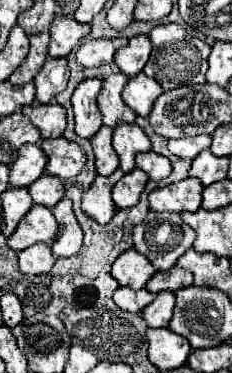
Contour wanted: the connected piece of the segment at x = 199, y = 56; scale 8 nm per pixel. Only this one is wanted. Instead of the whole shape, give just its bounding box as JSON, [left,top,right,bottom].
[145,23,211,89]

